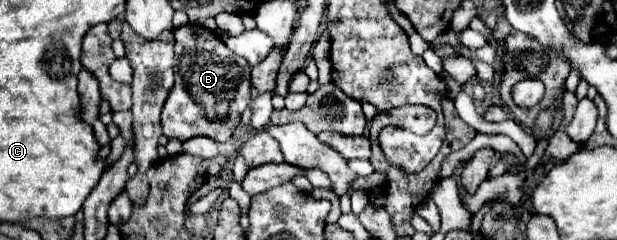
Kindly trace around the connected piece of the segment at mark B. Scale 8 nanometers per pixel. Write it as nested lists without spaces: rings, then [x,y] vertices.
[[[184,25],[174,29],[174,87],[162,109],[162,131],[168,139],[176,137],[186,141],[196,135],[206,135],[214,141],[226,141],[240,125],[242,111],[252,99],[250,63],[244,57],[232,53],[222,39],[202,27]]]

